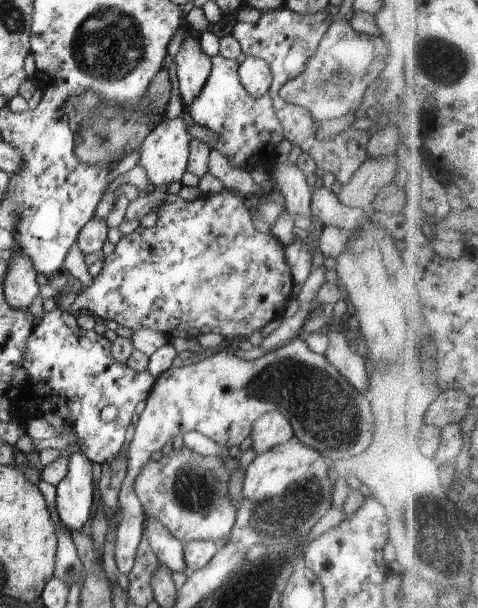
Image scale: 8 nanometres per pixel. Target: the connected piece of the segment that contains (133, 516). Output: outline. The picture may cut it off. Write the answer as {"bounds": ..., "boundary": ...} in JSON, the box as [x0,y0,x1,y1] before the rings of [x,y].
{"bounds":[115,338,374,576],"boundary":[[[297,338],[290,340],[284,346],[251,361],[241,359],[232,351],[215,350],[212,356],[206,356],[200,362],[182,367],[171,366],[166,372],[160,373],[146,399],[145,409],[139,414],[133,440],[126,452],[128,472],[118,494],[118,526],[115,532],[115,561],[120,574],[128,576],[139,555],[146,514],[133,486],[134,477],[138,476],[144,464],[151,460],[150,456],[157,450],[162,450],[176,436],[182,436],[193,430],[222,446],[239,446],[242,440],[251,436],[252,424],[256,422],[256,419],[264,413],[274,411],[281,411],[288,418],[298,442],[324,454],[332,462],[360,454],[368,448],[372,440],[374,422],[372,422],[370,402],[362,396],[362,392],[356,390],[350,382],[344,379],[330,362],[327,362],[323,354],[310,349],[305,340]]]}

